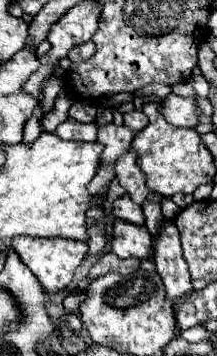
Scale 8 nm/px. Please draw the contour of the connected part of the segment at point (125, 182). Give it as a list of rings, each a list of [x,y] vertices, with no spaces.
[[[127,148],[115,162],[115,176],[119,184],[127,190],[127,196],[137,204],[143,204],[145,200],[155,200],[155,202],[163,200],[163,196],[153,194],[145,186],[145,174],[137,164],[137,152],[133,148]]]

